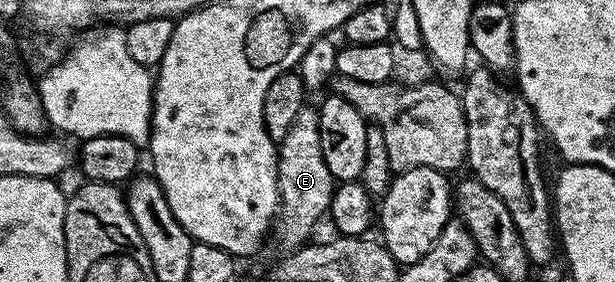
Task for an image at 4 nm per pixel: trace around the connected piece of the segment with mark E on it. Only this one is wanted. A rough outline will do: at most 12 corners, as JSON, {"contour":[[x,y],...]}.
{"contour":[[304,105],[277,145],[273,239],[298,251],[331,210],[337,181]]}

